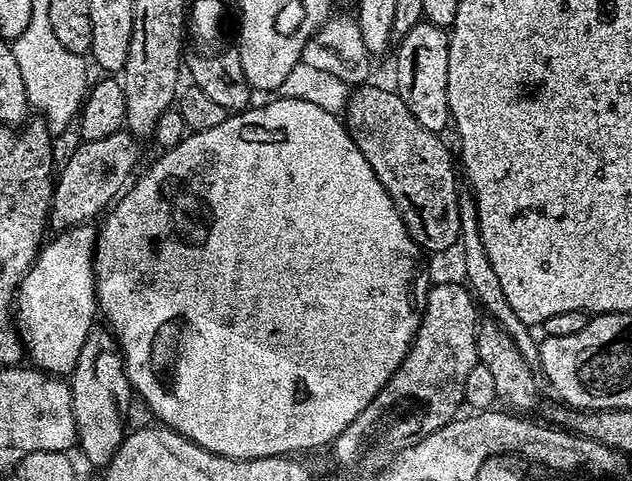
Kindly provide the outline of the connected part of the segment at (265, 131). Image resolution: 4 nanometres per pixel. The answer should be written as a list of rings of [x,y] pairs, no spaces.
[[[278,97],[267,105],[255,104],[241,111],[231,112],[220,123],[220,127],[208,127],[191,132],[176,147],[165,150],[159,161],[154,161],[150,169],[143,168],[140,176],[117,198],[116,204],[105,214],[104,220],[98,229],[98,243],[94,250],[94,280],[98,287],[98,308],[101,316],[106,316],[105,324],[109,326],[118,344],[122,346],[122,358],[126,360],[126,374],[130,380],[131,390],[142,396],[142,401],[159,417],[157,419],[163,426],[176,430],[184,435],[189,441],[195,441],[200,447],[204,447],[210,453],[219,453],[221,457],[228,459],[260,459],[261,457],[285,457],[287,455],[306,455],[309,449],[318,449],[321,445],[329,446],[376,399],[376,395],[392,379],[394,372],[404,363],[408,355],[410,345],[414,342],[416,331],[422,322],[422,312],[426,306],[426,295],[430,292],[432,284],[427,266],[424,264],[423,250],[410,238],[410,233],[404,227],[404,219],[400,219],[400,211],[392,203],[388,191],[384,191],[384,183],[376,179],[376,171],[368,167],[368,159],[360,155],[360,147],[350,137],[345,124],[335,114],[324,111],[324,107],[316,107],[316,103],[304,103],[304,99],[288,99]]]

